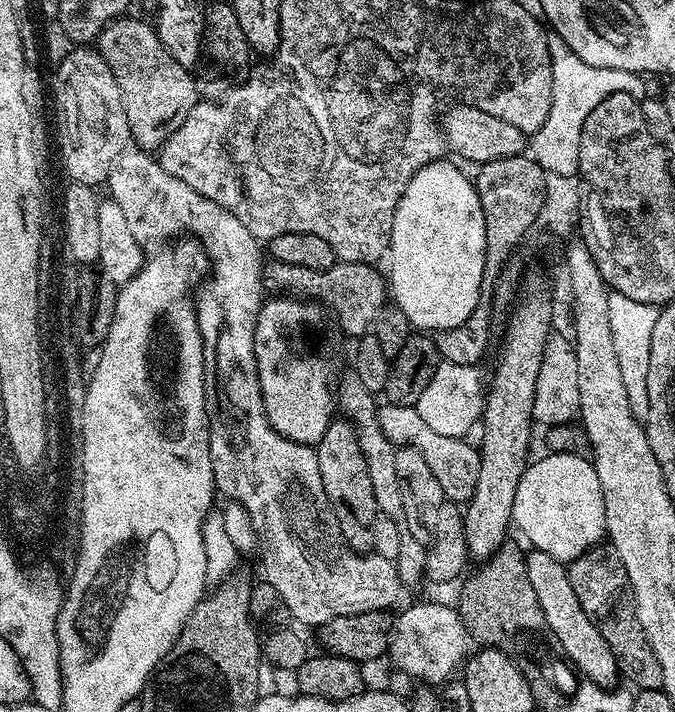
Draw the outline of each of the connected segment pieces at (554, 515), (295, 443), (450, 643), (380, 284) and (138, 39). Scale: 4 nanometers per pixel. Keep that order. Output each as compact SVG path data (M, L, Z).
M552 452L541 460L533 459L518 482L512 522L515 531L520 531L535 551L565 562L577 560L583 552L597 547L608 527L596 465L587 455L575 456L572 452Z
M212 284L212 288L203 288L203 287L201 287L201 288L200 288L200 289L199 289L199 292L198 292L198 294L199 294L199 295L200 295L200 297L198 297L198 298L197 298L197 297L195 297L195 300L194 300L194 307L195 307L195 310L196 310L196 321L197 321L197 322L198 322L198 330L199 330L199 331L200 331L200 337L201 337L201 338L202 338L202 342L203 342L203 343L204 343L204 357L205 357L205 359L208 359L208 360L210 360L210 359L212 359L212 356L213 356L213 358L214 358L214 360L215 360L215 362L216 362L216 368L217 368L217 370L218 370L218 372L219 372L219 374L220 374L220 375L221 375L221 376L222 376L222 377L223 377L223 378L224 378L224 381L222 381L222 380L220 380L220 381L218 381L218 382L217 382L217 383L216 383L216 384L215 384L215 386L214 386L214 380L213 380L213 378L212 378L212 375L210 375L210 374L208 374L208 375L205 375L205 378L204 378L204 389L206 389L206 391L208 391L208 392L209 392L209 393L213 393L213 392L215 392L215 390L216 390L216 392L217 392L217 394L218 394L218 395L220 395L220 396L225 396L225 398L226 398L226 399L228 399L228 404L229 404L229 406L230 406L230 407L232 407L232 408L233 408L233 410L234 410L234 411L236 411L236 412L244 412L244 421L242 421L242 422L241 422L241 424L240 424L240 425L238 425L238 426L237 426L237 428L236 428L236 420L235 420L235 418L234 418L234 417L232 417L232 416L231 416L231 414L230 414L230 413L228 413L228 404L227 404L227 402L226 402L226 401L224 401L224 400L223 400L223 398L222 398L222 397L220 397L220 396L216 396L216 392L215 392L215 395L213 395L213 396L212 396L212 397L211 397L211 400L210 400L210 415L209 415L209 418L208 418L208 431L209 431L209 432L211 432L211 433L212 433L212 437L211 437L211 438L210 438L210 462L211 462L211 463L212 463L212 465L213 465L213 466L214 466L214 482L215 482L215 483L216 483L216 490L217 490L217 493L219 493L219 495L220 495L220 496L221 496L221 497L222 497L222 496L223 496L223 495L224 495L224 496L228 496L228 497L224 497L224 498L227 498L227 499L228 499L228 500L229 500L229 501L232 501L232 502L235 502L235 503L237 503L237 504L240 504L240 505L241 505L241 506L243 506L243 508L244 508L244 509L245 509L245 510L246 510L246 514L250 514L250 522L251 522L251 523L252 523L252 525L253 525L253 526L254 526L254 530L255 530L255 531L256 531L256 538L257 538L257 541L258 541L258 556L261 556L261 558L262 558L262 559L264 559L264 576L263 576L263 579L264 579L264 580L265 580L265 581L266 581L266 583L267 583L267 584L269 584L269 585L270 585L270 586L274 586L274 590L275 590L275 591L276 591L276 593L278 593L278 595L280 595L280 601L282 601L282 602L283 602L283 604L284 604L284 606L285 606L285 609L286 609L286 612L287 612L287 615L288 615L288 616L289 616L289 617L291 617L291 616L293 616L293 618L294 618L294 619L296 619L296 620L297 620L297 622L296 622L296 621L295 621L295 623L296 623L296 624L297 624L297 625L300 625L300 624L313 624L313 626L319 626L319 625L321 625L321 624L325 624L325 623L326 623L326 622L330 622L330 621L331 621L331 620L333 620L333 619L334 619L334 618L342 618L342 617L343 617L343 616L349 616L349 615L350 615L350 614L362 614L362 613L363 613L363 612L382 612L382 611L385 611L385 610L388 610L388 609L391 609L391 607L390 607L390 606L391 606L391 604L392 604L392 603L394 603L394 602L395 602L395 600L396 600L396 599L398 599L398 598L399 598L399 596L400 596L400 590L401 590L401 591L402 591L402 583L401 583L401 581L400 581L400 578L399 578L399 576L398 576L398 574L397 574L397 573L396 573L396 565L395 565L395 563L393 563L393 561L390 561L390 560L387 560L387 559L386 559L386 558L382 558L382 557L381 557L381 556L377 556L377 555L375 555L375 554L361 554L361 553L359 553L359 552L354 552L354 551L352 551L352 549L351 549L351 548L349 548L349 547L348 547L348 545L347 545L347 544L345 544L345 543L344 543L344 539L342 539L342 530L338 530L338 522L337 522L337 521L336 521L336 515L334 515L334 514L333 514L333 513L332 513L332 508L331 508L331 507L330 507L330 505L329 505L329 504L328 504L328 495L327 495L327 494L326 494L326 490L325 490L325 489L324 489L324 487L323 487L323 486L322 486L322 474L318 474L318 458L317 458L317 457L316 457L316 450L315 450L315 447L313 447L313 445L310 445L310 444L301 444L301 443L300 443L300 441L298 441L298 440L287 440L287 438L285 438L285 436L283 436L283 435L282 435L282 434L278 434L278 430L274 430L274 429L273 429L273 428L272 428L272 427L271 427L271 426L270 426L270 422L269 422L269 421L268 421L268 419L267 419L267 418L266 418L266 414L265 414L265 413L264 413L264 408L263 408L263 406L262 406L262 394L261 394L261 393L260 393L260 375L258 375L258 366L257 366L257 365L256 365L256 359L255 359L255 358L254 358L254 352L244 352L244 344L240 344L240 348L236 348L236 344L232 344L232 348L228 348L228 344L224 344L224 284Z
M412 604L399 617L395 617L392 626L392 635L388 638L387 659L392 659L391 667L398 671L405 671L417 681L428 686L440 686L453 675L452 672L465 663L469 655L470 637L464 629L464 623L459 611L455 607L447 608L444 604Z
M272 262L266 268L266 284L269 289L280 288L276 290L319 304L330 313L331 319L333 316L340 323L340 328L346 335L359 338L369 335L390 296L385 273L378 269L371 264L337 262L326 270L314 270L306 266Z
M125 14L119 20L112 20L100 31L94 44L100 57L110 66L114 74L114 82L118 82L118 90L122 94L122 106L126 110L126 122L130 126L130 134L135 147L140 150L156 150L167 140L168 135L182 122L186 122L186 114L198 103L196 96L196 80L191 71L179 65L167 52L166 46L159 40L159 34L151 23L144 20L131 20Z

